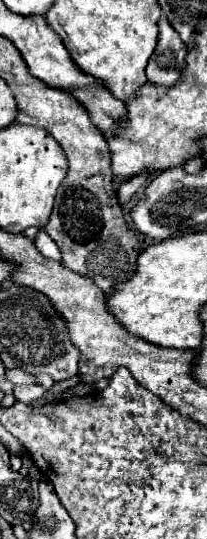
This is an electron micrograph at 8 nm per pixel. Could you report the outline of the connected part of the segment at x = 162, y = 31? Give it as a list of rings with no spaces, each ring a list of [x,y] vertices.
[[[165,17],[157,21],[157,27],[159,41],[147,63],[147,79],[161,85],[173,85],[185,67],[187,45],[181,41],[179,33],[175,33]]]

